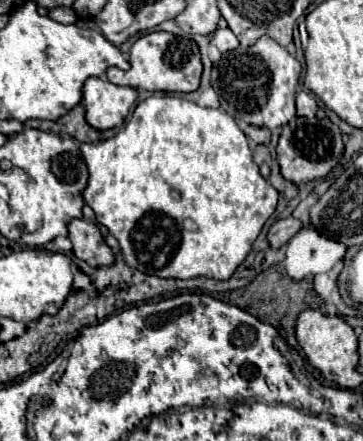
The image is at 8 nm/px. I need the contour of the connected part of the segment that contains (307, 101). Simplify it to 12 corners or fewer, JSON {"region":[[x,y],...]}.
{"region":[[297,94],[297,116],[313,118],[317,112],[315,96]]}

